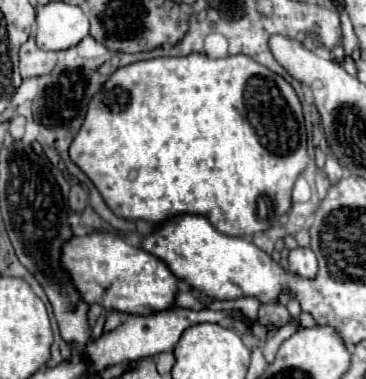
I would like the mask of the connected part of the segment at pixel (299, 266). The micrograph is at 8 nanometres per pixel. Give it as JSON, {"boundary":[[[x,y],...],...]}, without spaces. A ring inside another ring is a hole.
{"boundary":[[[295,248],[289,252],[289,270],[303,276],[303,278],[315,278],[317,274],[317,258],[311,248]]]}

